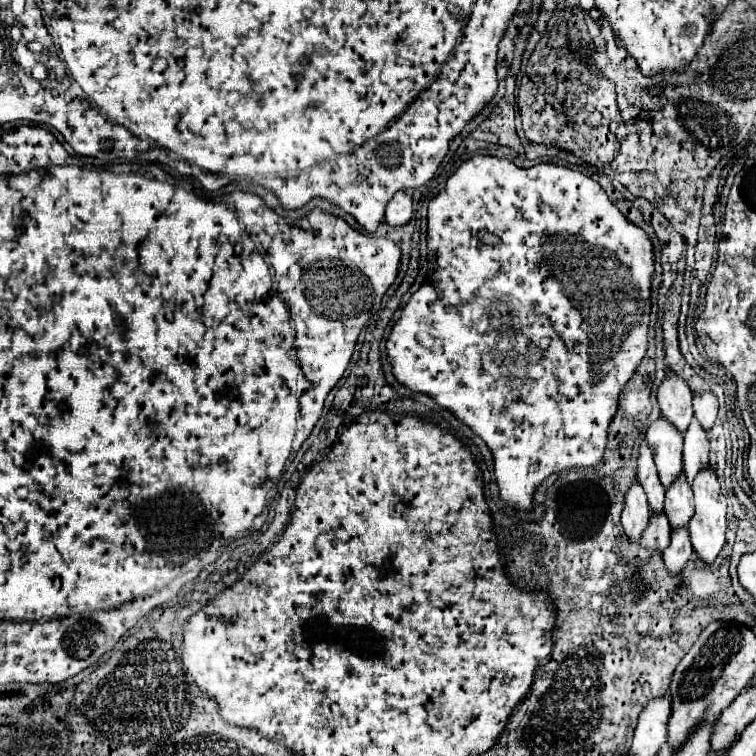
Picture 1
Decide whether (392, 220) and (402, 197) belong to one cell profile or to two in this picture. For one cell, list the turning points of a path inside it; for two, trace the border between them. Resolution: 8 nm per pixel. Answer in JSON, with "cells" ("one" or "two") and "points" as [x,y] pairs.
{"cells":"one","points":[[395,207]]}

